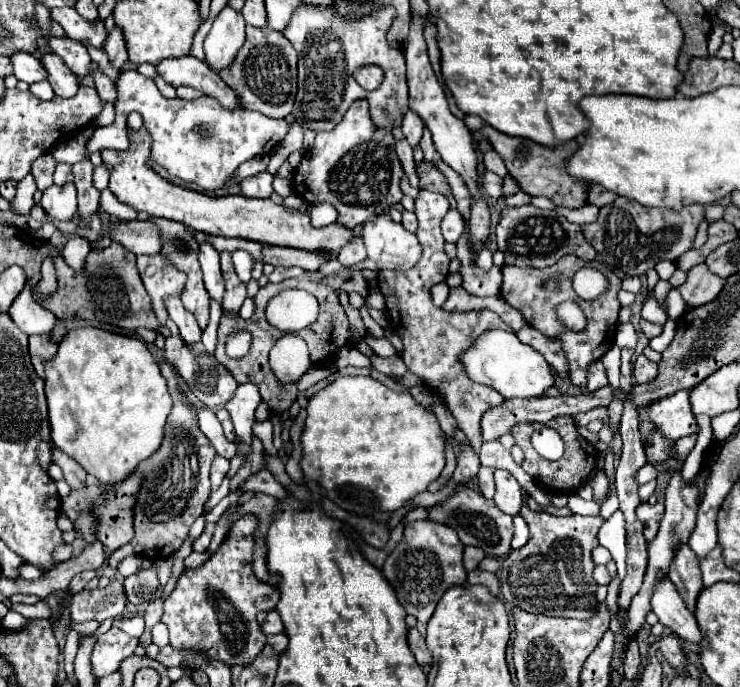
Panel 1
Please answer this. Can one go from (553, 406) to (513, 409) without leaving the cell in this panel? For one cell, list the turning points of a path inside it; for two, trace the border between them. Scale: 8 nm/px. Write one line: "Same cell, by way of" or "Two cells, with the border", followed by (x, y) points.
Same cell, by way of (532, 406)

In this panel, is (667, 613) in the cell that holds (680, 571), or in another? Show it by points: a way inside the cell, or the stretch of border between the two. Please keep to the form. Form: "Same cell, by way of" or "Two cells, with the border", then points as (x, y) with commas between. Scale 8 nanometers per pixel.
Two cells, with the border (668, 573), (670, 581), (677, 588), (677, 592), (681, 595), (682, 601), (685, 601), (686, 607), (694, 611)

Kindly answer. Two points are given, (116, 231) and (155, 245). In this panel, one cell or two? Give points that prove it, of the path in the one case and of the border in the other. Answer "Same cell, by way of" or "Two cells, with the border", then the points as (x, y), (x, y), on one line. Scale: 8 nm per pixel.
Same cell, by way of (136, 242)

